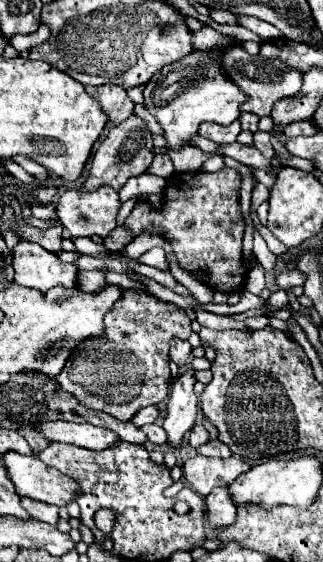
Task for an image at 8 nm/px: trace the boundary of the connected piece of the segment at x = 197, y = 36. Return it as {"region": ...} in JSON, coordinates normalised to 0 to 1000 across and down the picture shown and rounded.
{"region":[[[628,46],[616,57],[598,57],[598,85],[604,89],[635,89],[653,82],[672,82],[690,75],[690,60],[659,53],[653,46]]]}

